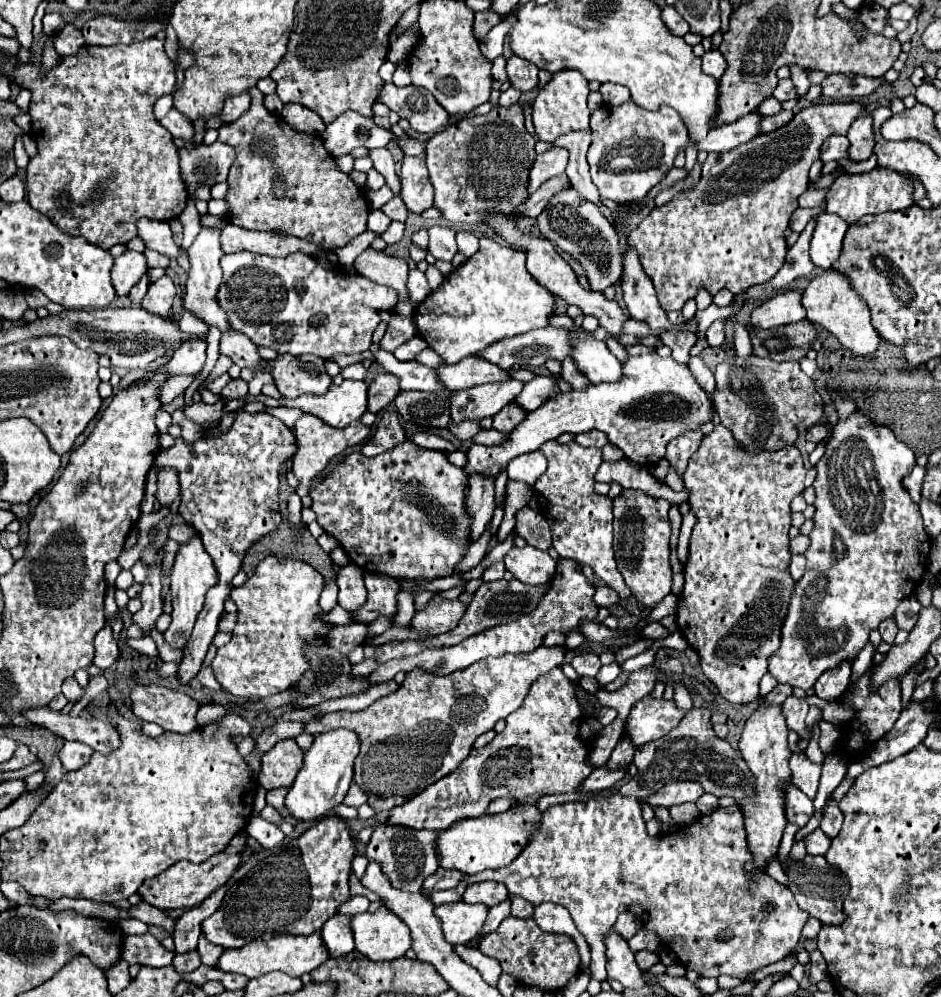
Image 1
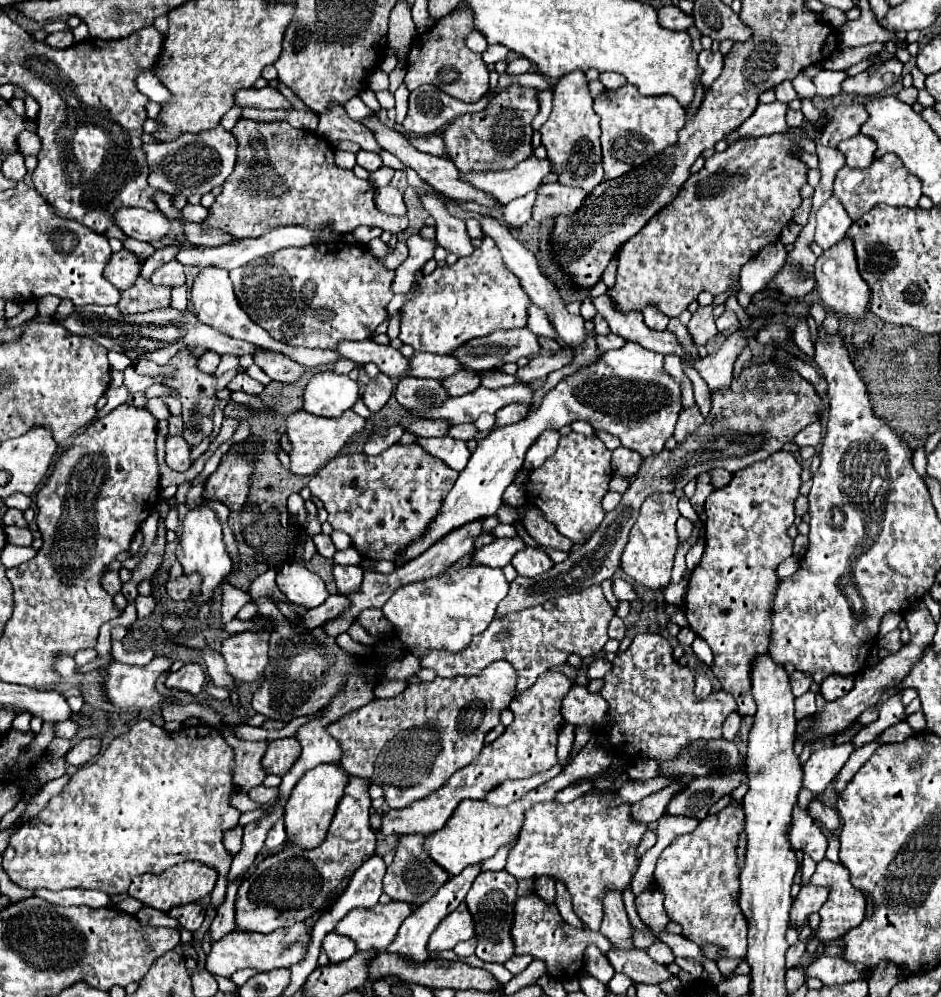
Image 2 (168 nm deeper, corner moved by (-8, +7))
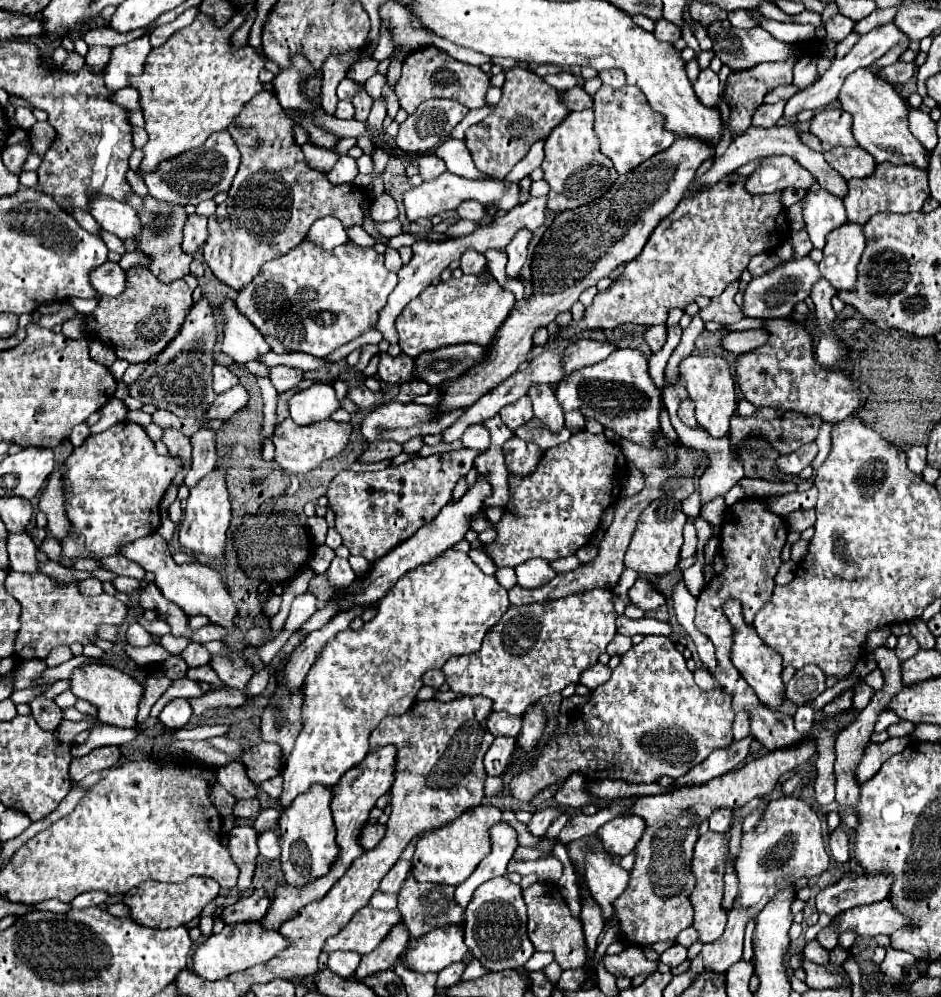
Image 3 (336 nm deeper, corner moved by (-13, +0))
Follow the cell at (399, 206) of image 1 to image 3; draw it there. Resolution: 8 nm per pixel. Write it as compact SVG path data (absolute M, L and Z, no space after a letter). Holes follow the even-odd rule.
M381 193L373 199L373 203L369 207L369 213L375 221L393 221L393 219L397 219L399 209L397 209L397 203L391 195Z

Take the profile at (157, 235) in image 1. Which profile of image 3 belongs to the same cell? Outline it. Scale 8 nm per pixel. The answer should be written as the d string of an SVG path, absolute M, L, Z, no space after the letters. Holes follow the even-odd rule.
M95 199L95 203L91 203L91 215L105 231L117 235L123 241L137 239L143 229L137 211L115 199Z

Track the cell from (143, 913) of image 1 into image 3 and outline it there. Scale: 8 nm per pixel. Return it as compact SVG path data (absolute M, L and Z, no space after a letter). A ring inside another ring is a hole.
M257 889L251 897L239 899L235 905L225 907L221 919L223 919L223 923L237 923L237 921L239 923L241 921L251 923L251 921L259 921L265 915L269 903L271 903L269 891L267 889Z

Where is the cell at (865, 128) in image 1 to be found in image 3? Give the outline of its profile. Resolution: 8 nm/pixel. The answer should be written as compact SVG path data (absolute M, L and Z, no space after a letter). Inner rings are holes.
M837 147L831 151L823 153L827 163L839 171L845 179L851 177L869 177L875 171L875 159L871 159L871 155L867 155L867 151L863 151L861 147L855 149L847 149L847 147Z

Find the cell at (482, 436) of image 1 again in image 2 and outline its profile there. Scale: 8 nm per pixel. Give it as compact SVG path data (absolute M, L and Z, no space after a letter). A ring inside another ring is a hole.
M456 424L452 426L452 430L446 432L446 436L458 438L458 440L472 440L476 436L476 428L474 424Z

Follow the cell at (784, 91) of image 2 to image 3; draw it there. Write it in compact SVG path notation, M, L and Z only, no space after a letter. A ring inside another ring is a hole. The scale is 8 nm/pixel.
M777 101L775 105L761 105L761 107L757 109L759 123L761 123L763 127L775 125L775 123L781 119L781 115L783 115L783 107L785 107L785 101Z

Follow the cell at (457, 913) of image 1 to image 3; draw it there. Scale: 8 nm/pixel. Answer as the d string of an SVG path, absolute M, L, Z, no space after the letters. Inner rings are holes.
M443 925L423 935L415 947L405 953L405 965L419 973L439 973L449 963L461 961L469 953L463 937L463 925Z

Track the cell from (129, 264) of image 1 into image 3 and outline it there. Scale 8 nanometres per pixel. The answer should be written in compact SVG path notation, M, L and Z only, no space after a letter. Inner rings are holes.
M107 261L103 263L103 267L97 267L97 271L91 273L91 283L95 291L99 291L99 295L117 297L127 287L127 275L119 263Z

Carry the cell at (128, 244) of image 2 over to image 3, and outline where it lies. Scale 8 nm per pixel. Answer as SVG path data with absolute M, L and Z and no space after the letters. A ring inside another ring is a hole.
M101 231L101 237L103 237L103 241L107 243L109 251L117 251L119 255L125 255L125 253L127 253L123 239L119 239L117 235L113 235L113 233L107 233L107 231Z

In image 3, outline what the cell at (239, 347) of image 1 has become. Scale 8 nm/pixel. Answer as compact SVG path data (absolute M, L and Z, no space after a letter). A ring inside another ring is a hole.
M279 365L279 367L271 367L269 369L269 379L275 385L275 389L279 393L283 393L283 391L295 387L303 379L303 371L301 369L291 369L291 367Z

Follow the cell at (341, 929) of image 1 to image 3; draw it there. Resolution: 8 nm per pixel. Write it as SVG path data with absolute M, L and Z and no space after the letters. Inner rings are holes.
M331 951L327 967L343 979L351 979L355 969L359 967L359 961L361 961L361 955L355 951Z

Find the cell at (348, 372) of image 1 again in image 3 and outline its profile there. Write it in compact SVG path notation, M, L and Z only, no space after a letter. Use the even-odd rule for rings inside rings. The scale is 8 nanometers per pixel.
M223 297L221 305L215 307L219 319L223 321L223 345L221 351L237 363L247 363L269 351L263 335L249 323L247 317L239 313L235 301Z

